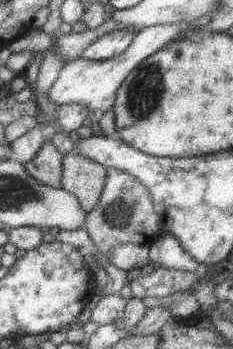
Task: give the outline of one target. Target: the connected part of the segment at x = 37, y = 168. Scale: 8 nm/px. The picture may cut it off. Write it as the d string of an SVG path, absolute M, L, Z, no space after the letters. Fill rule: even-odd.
M48 140L44 148L42 148L40 155L26 165L32 176L42 180L42 184L50 184L50 186L62 188L65 156Z

